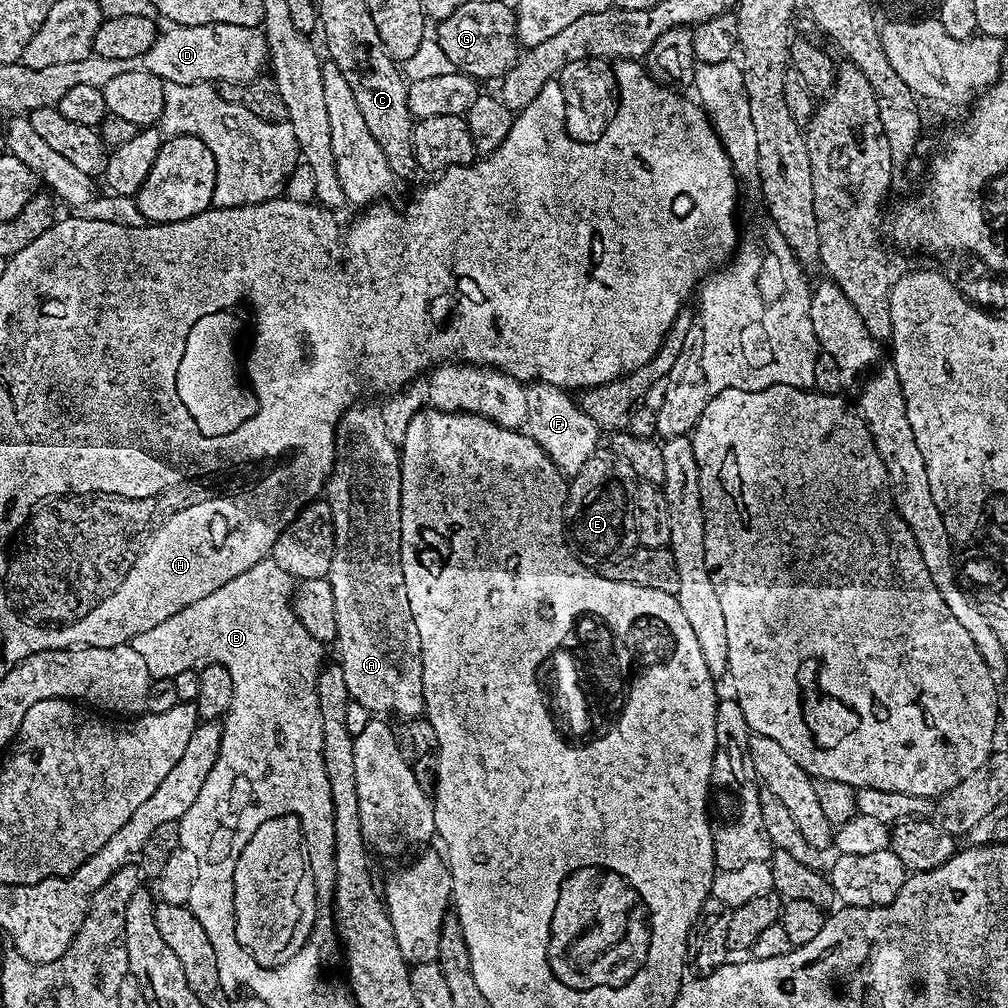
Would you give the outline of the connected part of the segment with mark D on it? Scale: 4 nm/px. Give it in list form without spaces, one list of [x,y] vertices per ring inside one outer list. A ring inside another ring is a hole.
[[[218,23],[218,24],[203,24],[202,26],[186,26],[185,24],[179,26],[168,26],[168,29],[161,31],[156,37],[156,41],[150,46],[150,50],[146,50],[146,54],[141,56],[138,64],[139,67],[143,68],[145,72],[159,76],[161,80],[170,84],[202,84],[220,81],[230,81],[238,82],[239,84],[245,84],[246,82],[254,81],[259,79],[259,76],[263,73],[262,68],[265,69],[268,60],[268,46],[266,42],[266,37],[263,31],[256,27],[255,25],[247,24],[228,24],[228,23]]]

